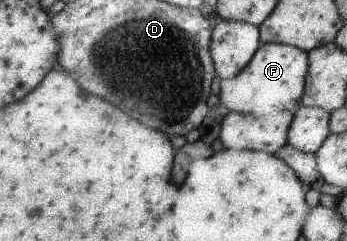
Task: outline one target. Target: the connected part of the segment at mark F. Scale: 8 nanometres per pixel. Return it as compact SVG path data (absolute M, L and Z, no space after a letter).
M285 43L262 44L253 61L237 77L218 81L215 89L230 112L267 115L275 110L287 110L296 114L301 107L309 70L309 52Z

